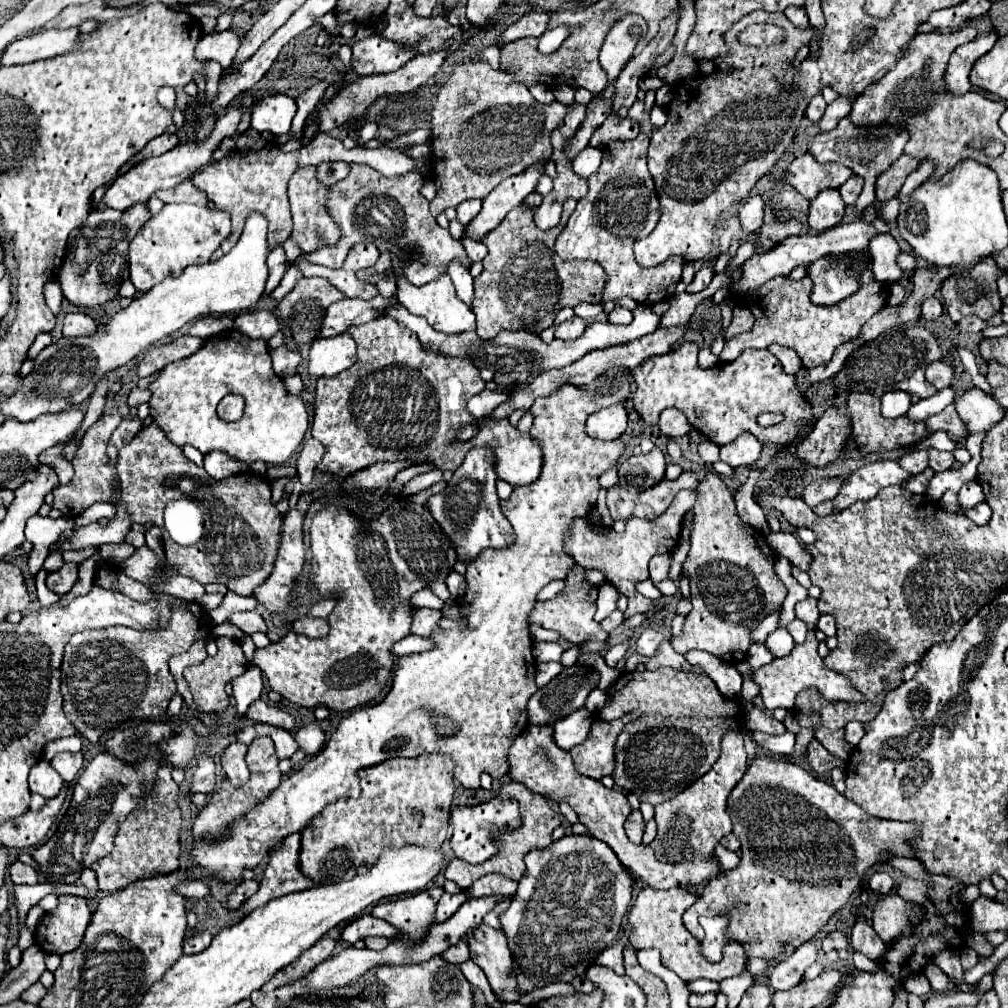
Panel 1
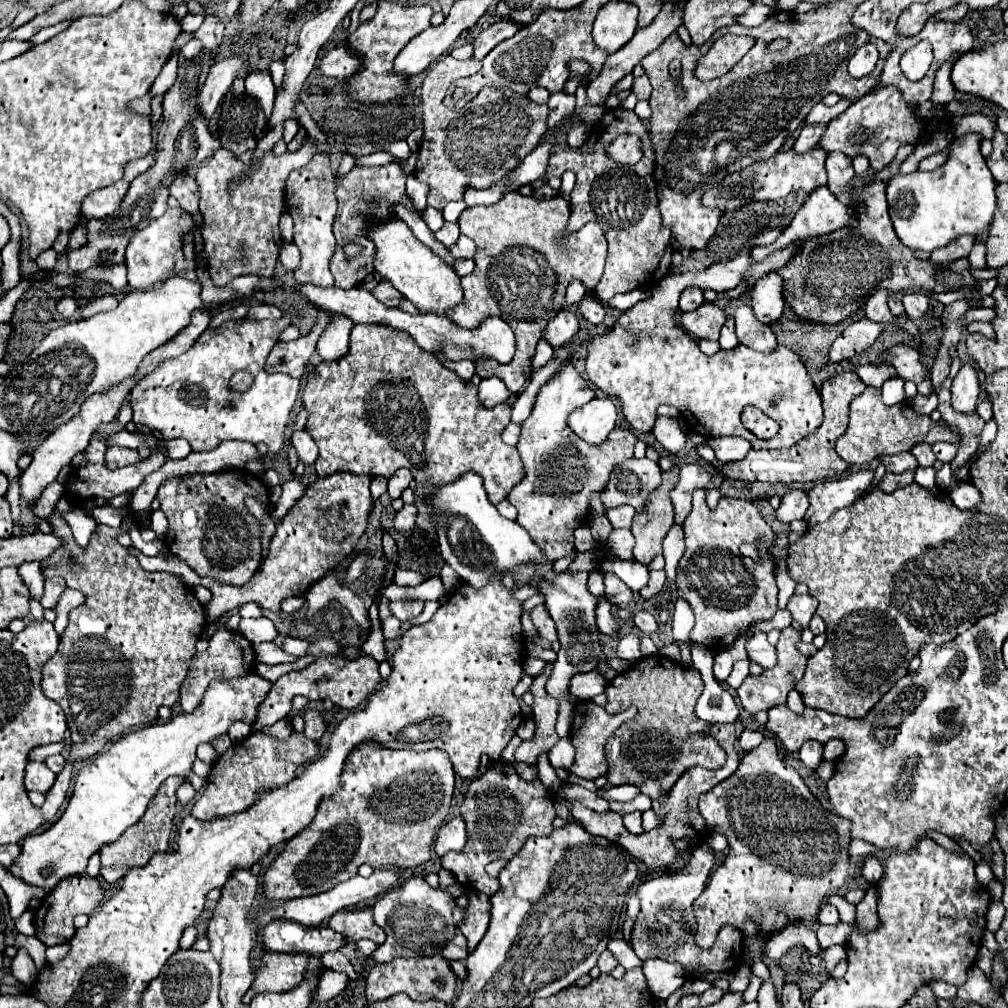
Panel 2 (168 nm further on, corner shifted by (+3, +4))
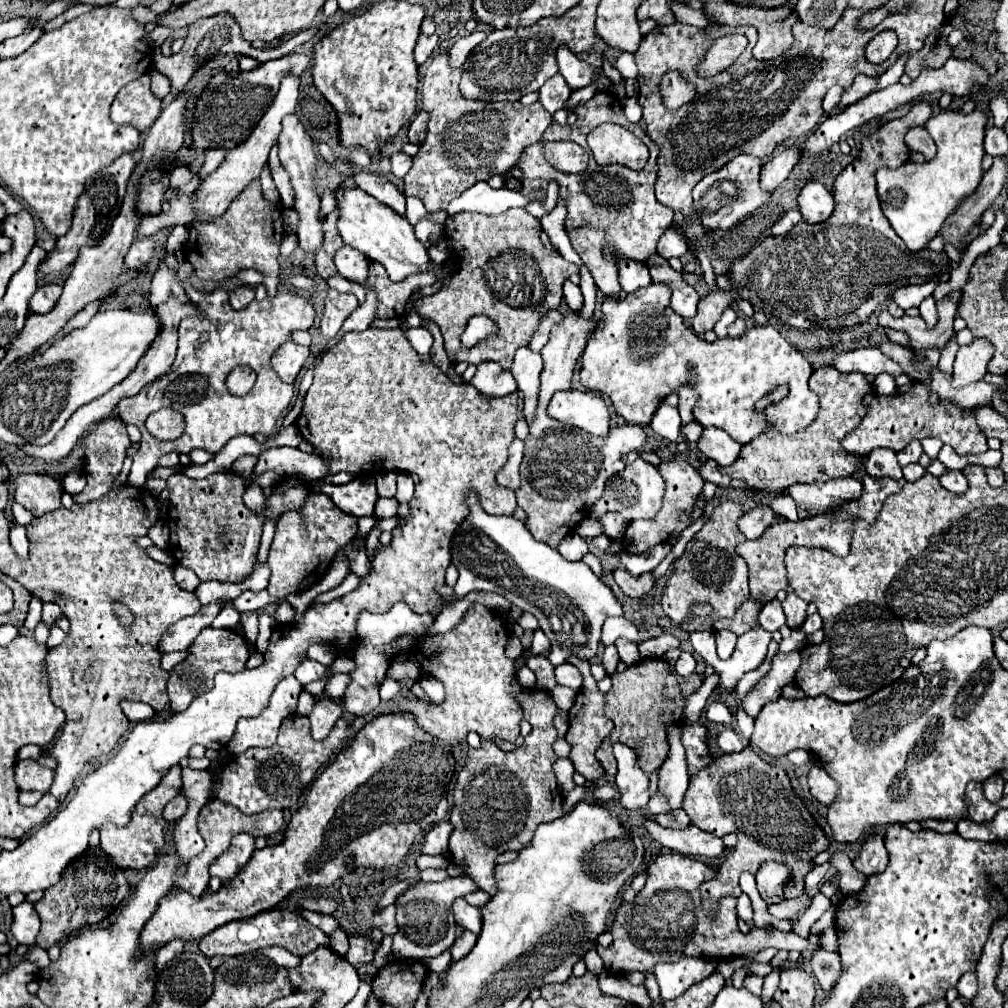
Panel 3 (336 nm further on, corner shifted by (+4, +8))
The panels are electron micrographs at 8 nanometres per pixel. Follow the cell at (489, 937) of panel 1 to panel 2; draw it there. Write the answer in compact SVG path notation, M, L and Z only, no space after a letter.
M469 892L467 898L469 898L467 916L459 924L459 928L467 939L469 952L473 952L487 932L487 926L491 920L491 902L489 902L489 896L483 892Z

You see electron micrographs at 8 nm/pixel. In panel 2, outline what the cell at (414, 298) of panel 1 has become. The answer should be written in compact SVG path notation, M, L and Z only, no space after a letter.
M387 220L387 224L373 226L369 230L371 240L377 246L375 254L375 270L381 278L387 278L407 300L411 300L419 312L433 312L437 316L449 316L463 302L463 290L459 286L459 276L439 260L433 252L429 252L423 242L415 240L411 228L403 224L403 220Z

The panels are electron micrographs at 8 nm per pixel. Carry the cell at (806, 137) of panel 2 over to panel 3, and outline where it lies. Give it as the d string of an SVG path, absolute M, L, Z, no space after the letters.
M792 146L792 148L784 148L778 156L770 158L760 172L760 188L764 192L774 192L778 188L778 184L782 184L788 174L792 172L792 168L800 162L800 148Z

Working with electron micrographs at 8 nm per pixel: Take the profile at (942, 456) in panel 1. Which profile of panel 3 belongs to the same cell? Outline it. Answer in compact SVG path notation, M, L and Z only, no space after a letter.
M914 440L902 452L898 452L898 464L906 466L906 464L912 464L912 462L918 462L920 456L922 456L922 444L918 440Z

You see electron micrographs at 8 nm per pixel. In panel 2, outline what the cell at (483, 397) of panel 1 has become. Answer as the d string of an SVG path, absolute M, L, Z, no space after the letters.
M485 378L481 380L479 384L479 402L485 406L485 408L493 408L495 404L499 402L505 402L509 398L509 390L505 388L503 380L499 378Z

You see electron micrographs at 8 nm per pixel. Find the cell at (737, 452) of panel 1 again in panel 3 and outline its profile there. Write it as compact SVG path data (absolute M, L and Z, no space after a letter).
M704 428L700 440L698 440L698 450L718 462L720 466L730 466L738 456L740 456L740 444L736 440L730 438L730 434L726 434L720 428Z

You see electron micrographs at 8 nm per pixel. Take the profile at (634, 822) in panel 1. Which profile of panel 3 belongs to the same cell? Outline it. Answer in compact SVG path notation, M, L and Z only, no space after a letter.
M644 820L644 826L656 842L660 842L663 847L670 848L684 856L716 858L726 848L722 838L708 834L696 826L690 826L686 830L672 830L672 828L662 828L658 824L650 824L650 820Z

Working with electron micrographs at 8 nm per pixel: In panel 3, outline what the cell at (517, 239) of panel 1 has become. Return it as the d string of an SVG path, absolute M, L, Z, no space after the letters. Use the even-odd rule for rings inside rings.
M510 208L498 216L472 212L448 216L444 236L452 242L452 254L460 266L446 288L416 300L416 314L422 318L422 326L426 328L426 320L432 320L440 328L444 348L452 362L456 362L456 358L468 364L492 360L510 368L514 352L520 346L528 346L542 312L560 306L562 284L572 274L578 274L578 266L558 254L542 230L540 220L530 216L524 208ZM472 316L488 316L494 320L498 334L472 348L464 348L458 340Z

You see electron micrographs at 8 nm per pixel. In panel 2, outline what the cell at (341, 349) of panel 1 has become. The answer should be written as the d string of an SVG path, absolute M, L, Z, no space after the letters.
M335 314L335 320L331 320L331 328L325 328L323 336L317 342L317 352L323 360L339 360L349 352L349 334L353 328L353 320Z

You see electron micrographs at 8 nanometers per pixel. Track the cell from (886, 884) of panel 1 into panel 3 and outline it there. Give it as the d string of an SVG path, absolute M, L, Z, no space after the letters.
M874 832L866 838L862 850L854 858L854 868L858 872L870 876L870 874L882 872L886 868L886 864L888 864L888 852L884 848L884 840L878 832Z

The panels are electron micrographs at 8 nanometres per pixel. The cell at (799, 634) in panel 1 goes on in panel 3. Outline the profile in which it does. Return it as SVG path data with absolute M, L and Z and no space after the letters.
M770 600L770 602L762 608L762 612L760 612L758 618L760 618L760 626L762 626L764 630L768 630L768 632L776 632L776 630L780 630L780 628L786 624L784 610L782 610L782 606L780 606L778 600Z

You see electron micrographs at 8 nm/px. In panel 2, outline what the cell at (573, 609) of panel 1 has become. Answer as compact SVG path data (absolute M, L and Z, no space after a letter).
M545 604L535 606L531 610L531 618L533 618L535 628L539 630L539 636L543 636L545 640L551 640L551 642L555 642L559 638L557 628L555 628L555 622L553 622L553 618L551 618L551 614L549 614L549 610L547 610Z

